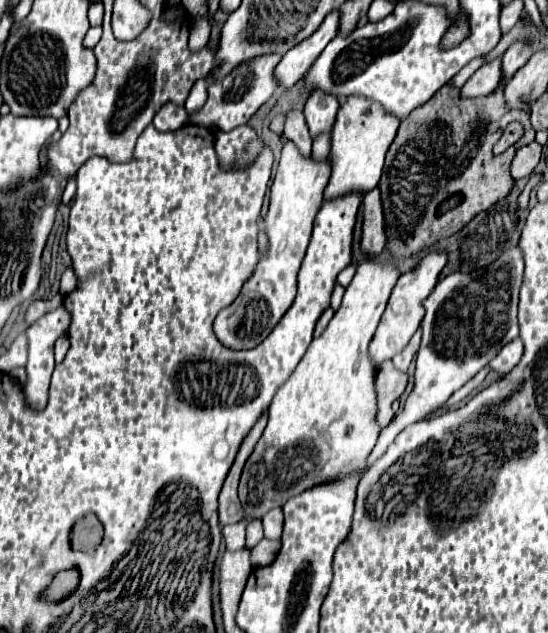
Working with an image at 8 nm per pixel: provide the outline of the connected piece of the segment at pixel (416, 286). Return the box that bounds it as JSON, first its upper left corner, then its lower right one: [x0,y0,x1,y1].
[370,250,448,364]

